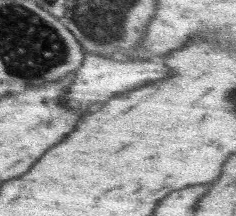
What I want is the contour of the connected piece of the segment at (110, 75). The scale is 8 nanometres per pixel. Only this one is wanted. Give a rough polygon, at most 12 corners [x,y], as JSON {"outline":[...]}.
{"outline":[[86,53],[66,105],[86,109],[170,77],[152,61]]}

